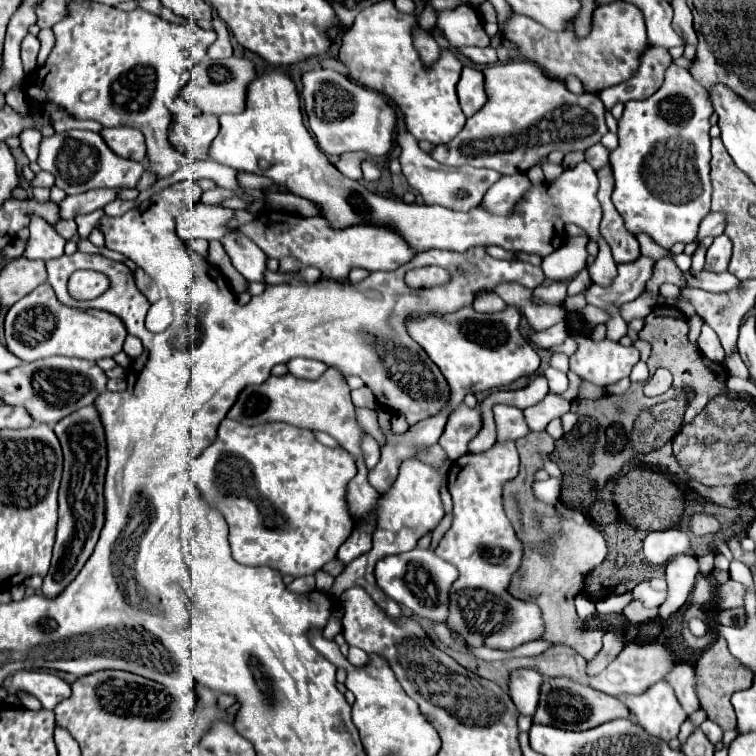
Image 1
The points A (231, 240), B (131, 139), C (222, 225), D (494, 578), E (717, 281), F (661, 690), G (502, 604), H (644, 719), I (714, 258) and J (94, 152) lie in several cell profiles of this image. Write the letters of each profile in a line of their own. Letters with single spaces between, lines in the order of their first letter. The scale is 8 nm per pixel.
A
B
C
D G
E
F H
I
J

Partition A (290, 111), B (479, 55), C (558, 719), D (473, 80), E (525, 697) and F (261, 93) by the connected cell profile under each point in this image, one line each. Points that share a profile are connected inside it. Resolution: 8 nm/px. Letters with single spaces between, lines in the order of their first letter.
A F
B
C
D
E

